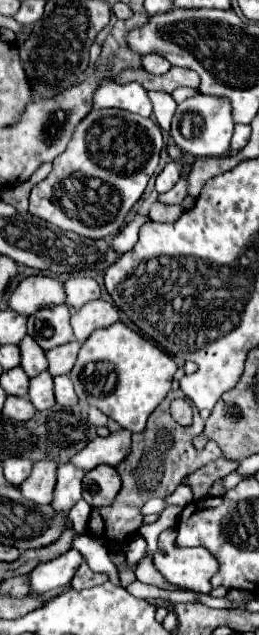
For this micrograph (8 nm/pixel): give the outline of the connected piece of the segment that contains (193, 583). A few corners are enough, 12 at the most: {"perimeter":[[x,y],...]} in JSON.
{"perimeter":[[166,528],[152,556],[166,582],[208,594],[218,572],[204,548],[176,546]]}

